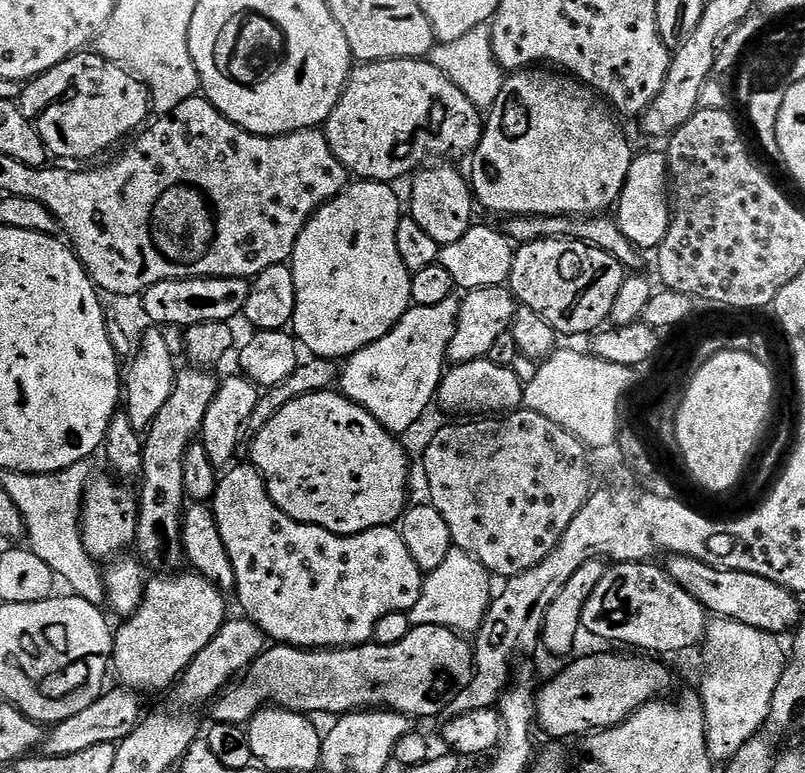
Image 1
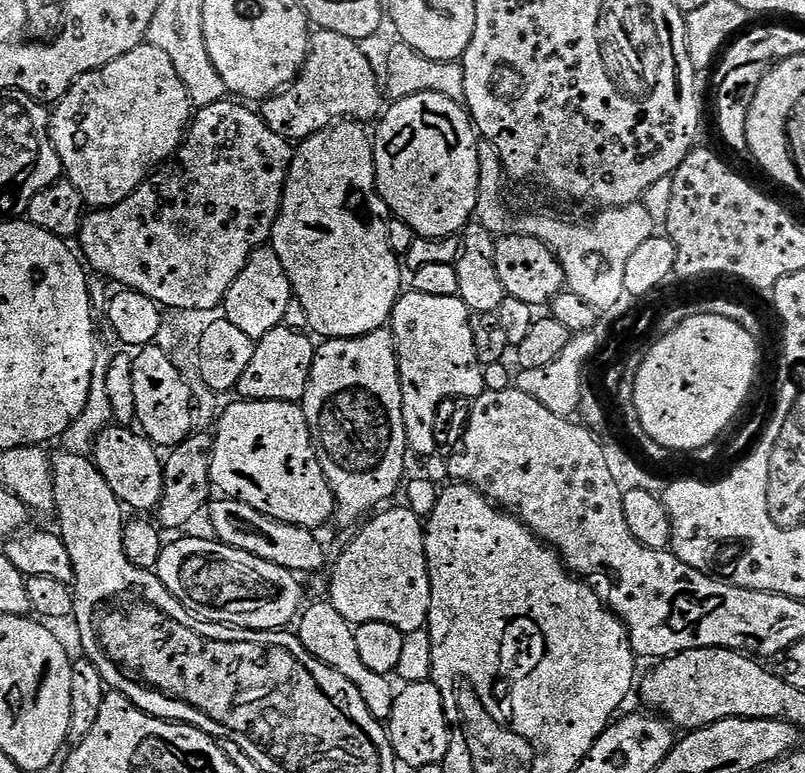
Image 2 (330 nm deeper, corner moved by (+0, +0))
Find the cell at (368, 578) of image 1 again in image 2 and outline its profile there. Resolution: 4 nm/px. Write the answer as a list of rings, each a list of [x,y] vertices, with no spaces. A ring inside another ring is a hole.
[[[407,506],[392,507],[377,511],[367,521],[369,524],[359,529],[356,541],[341,554],[332,572],[330,602],[353,626],[386,622],[407,634],[421,631],[430,614],[432,583],[424,541],[426,524]]]

